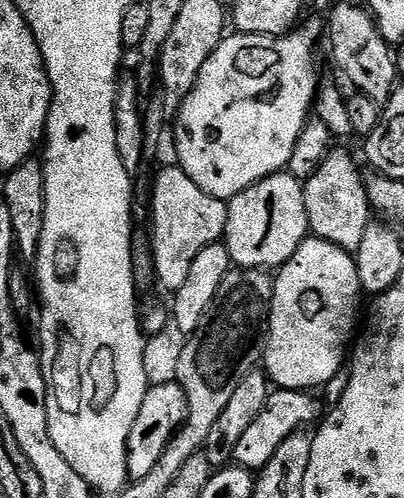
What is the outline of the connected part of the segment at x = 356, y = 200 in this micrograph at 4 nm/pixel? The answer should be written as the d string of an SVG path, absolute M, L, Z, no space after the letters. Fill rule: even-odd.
M332 148L329 156L325 156L321 168L306 179L303 187L307 224L314 237L329 240L348 252L358 250L361 240L365 240L367 227L373 222L373 209L366 194L364 177L364 171L359 171L349 151Z

